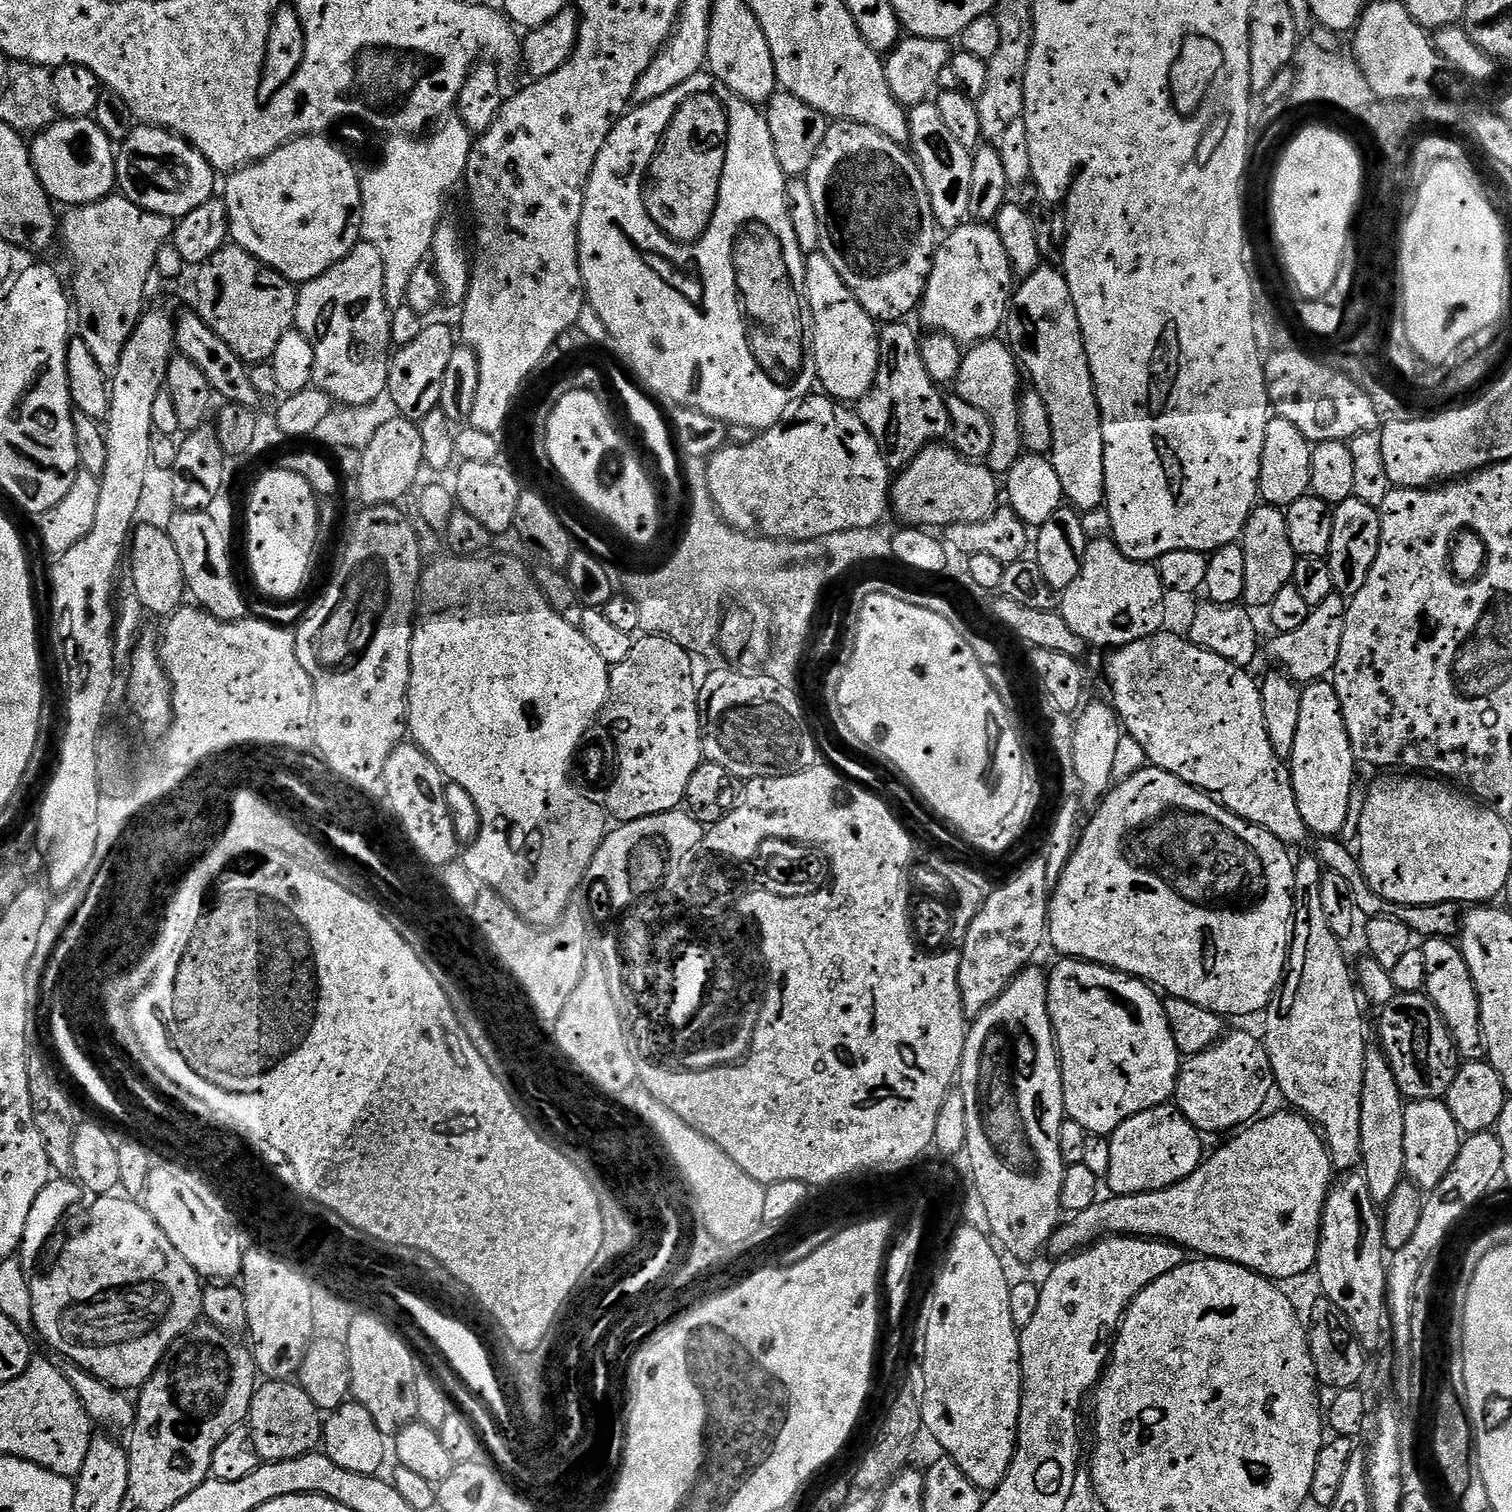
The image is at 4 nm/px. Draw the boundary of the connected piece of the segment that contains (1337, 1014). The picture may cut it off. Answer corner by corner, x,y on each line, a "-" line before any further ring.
1309,856
1309,858
1304,858
1301,861
1299,859
1297,861
1295,882
1294,882
1294,894
1292,895
1292,904
1293,904
1293,906
1292,906
1292,930
1291,930
1291,938
1289,940
1288,967
1287,967
1287,970
1285,971
1285,977
1282,981
1282,985
1280,985
1280,987
1276,989
1276,993
1275,993
1275,995
1272,996
1271,1002
1268,1004
1267,1008
1265,1008
1264,1018
1266,1018
1266,1020
1264,1022
1264,1032
1262,1031
1262,1039
1265,1043
1265,1048
1267,1050
1267,1056
1270,1058
1273,1083
1275,1084
1277,1091
1282,1092
1285,1100
1289,1103
1287,1105
1289,1107
1292,1107
1295,1111
1302,1113
1303,1115
1307,1116
1309,1119
1312,1119
1313,1121
1316,1121
1316,1122
1321,1122
1320,1120
1324,1120
1324,1128
1323,1128
1323,1124
1322,1124
1322,1130
1324,1133
1324,1141
1325,1141
1325,1145
1326,1145
1328,1151
1331,1154
1333,1169
1335,1171
1338,1171
1339,1173
1348,1174
1348,1173
1351,1173
1354,1169
1357,1169
1361,1165
1360,1158
1361,1158
1362,1074
1365,1073
1365,1052
1368,1047
1368,1040
1365,1040
1365,1038
1364,1038
1364,1020
1362,1018
1362,1008
1360,1006
1360,1004
1362,1005
1362,1002
1361,1002
1361,999
1360,999
1357,987
1356,987
1356,982
1354,979
1354,974
1353,974
1351,965
1349,964
1349,966
1348,966
1348,964
1346,962
1346,958
1344,956
1344,952
1341,948
1341,946
1343,946
1343,945
1341,944
1341,941
1333,934
1332,930
1330,930
1330,927
1328,926
1326,917
1324,915
1322,899
1320,897
1321,880
1322,880
1323,873
1324,873
1323,865
1314,856

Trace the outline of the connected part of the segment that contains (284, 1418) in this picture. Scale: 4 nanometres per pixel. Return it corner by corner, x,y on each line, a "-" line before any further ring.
268,1380
257,1387
252,1396
252,1405
248,1411
246,1427
252,1433
252,1441
261,1461
274,1461
298,1458
308,1452
317,1451
322,1440
322,1413
316,1403
302,1390
299,1383
287,1380

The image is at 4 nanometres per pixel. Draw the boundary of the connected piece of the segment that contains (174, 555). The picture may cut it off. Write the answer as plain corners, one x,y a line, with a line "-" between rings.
137,523
130,537
130,560
132,556
132,588
134,598
144,607
145,613
167,618
181,607
185,599
184,575
178,550
170,542
167,531
156,524

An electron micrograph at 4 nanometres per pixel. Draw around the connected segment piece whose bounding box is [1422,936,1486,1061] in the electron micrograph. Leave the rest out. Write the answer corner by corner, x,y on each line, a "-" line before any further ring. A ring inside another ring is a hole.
1433,936
1425,939
1423,944
1422,951
1426,962
1426,982
1423,991
1434,1002
1438,1014
1442,1014
1452,1035
1452,1041
1456,1044
1457,1053
1465,1061
1483,1061
1486,1049
1480,1021
1480,999
1476,993
1474,978
1470,974
1470,966
1466,966
1466,958
1459,943
1443,936

